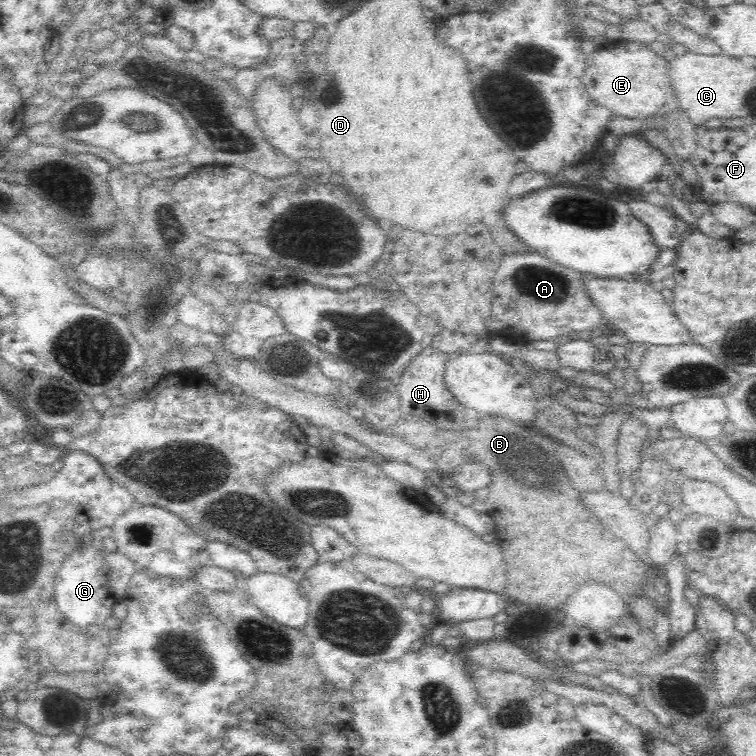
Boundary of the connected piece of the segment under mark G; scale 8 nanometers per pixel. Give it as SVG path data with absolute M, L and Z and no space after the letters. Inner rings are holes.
M80 548L80 552L72 552L68 556L68 564L58 570L54 584L54 598L60 612L76 626L88 626L96 622L104 622L112 612L114 600L108 592L108 580L104 576L104 568L100 568L100 552L94 548Z

